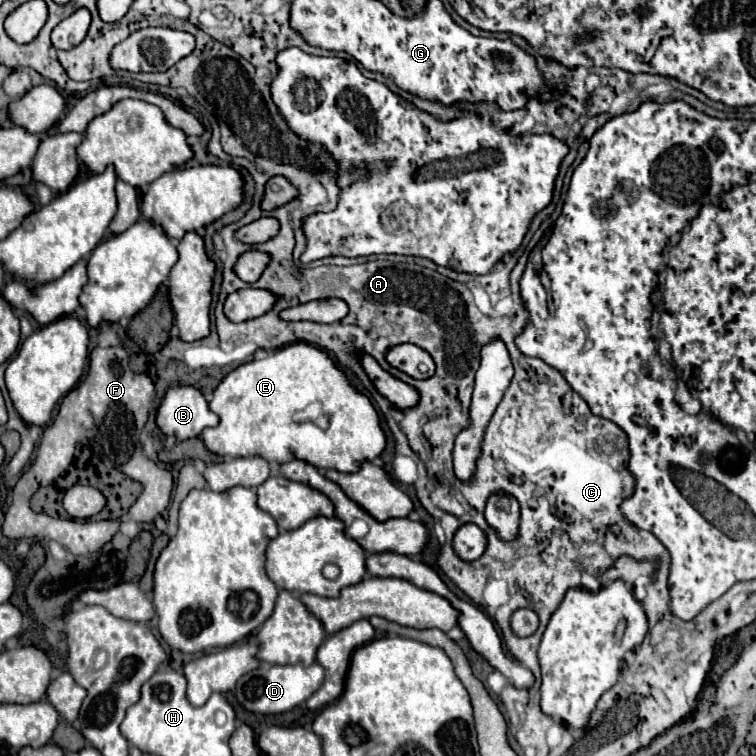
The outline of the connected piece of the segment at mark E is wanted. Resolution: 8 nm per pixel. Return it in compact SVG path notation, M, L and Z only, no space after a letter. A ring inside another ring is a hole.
M288 344L284 348L270 350L264 358L238 366L214 390L210 410L220 416L220 424L216 428L206 428L202 432L202 440L210 452L220 456L264 456L264 460L274 460L280 464L296 458L316 466L318 470L334 468L340 472L358 472L364 462L372 462L386 448L386 436L380 426L380 416L372 402L352 386L348 376L336 366L330 354L322 348L316 348L314 344ZM316 400L324 404L324 412L330 416L328 430L320 430L312 422L292 422L294 412L304 410L304 406Z

